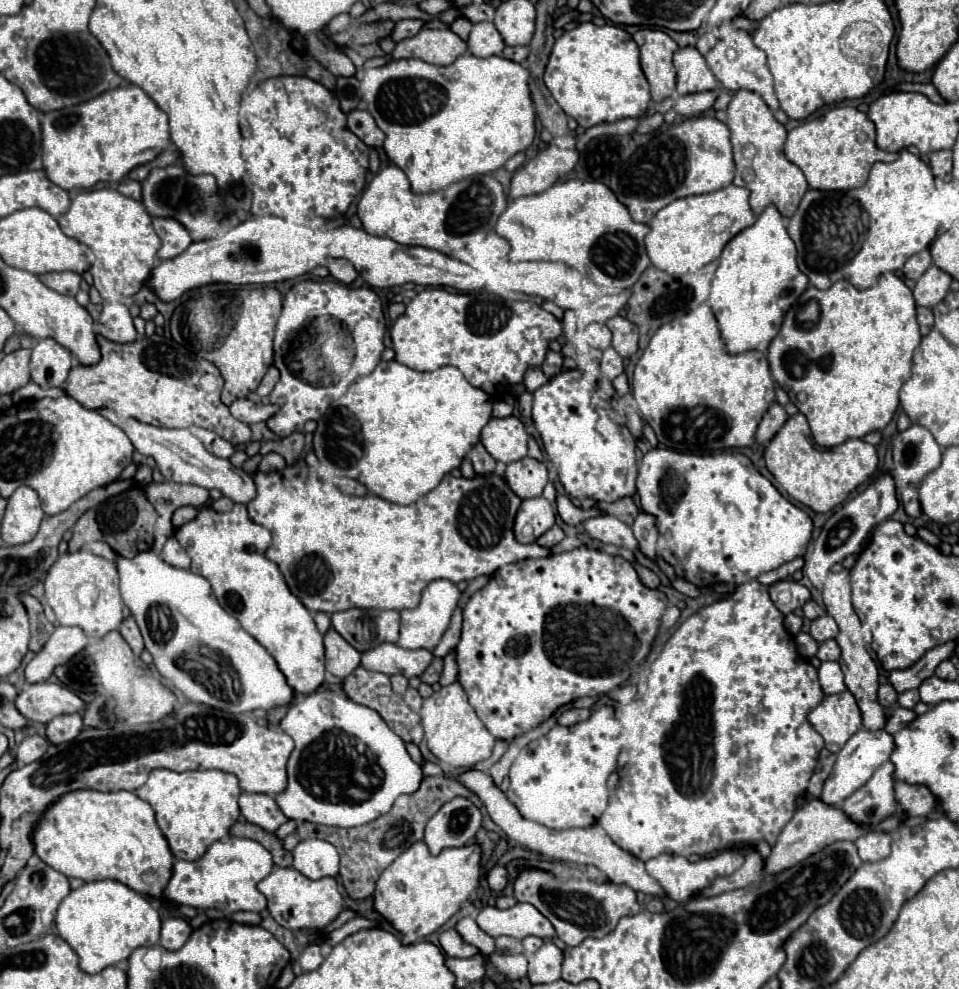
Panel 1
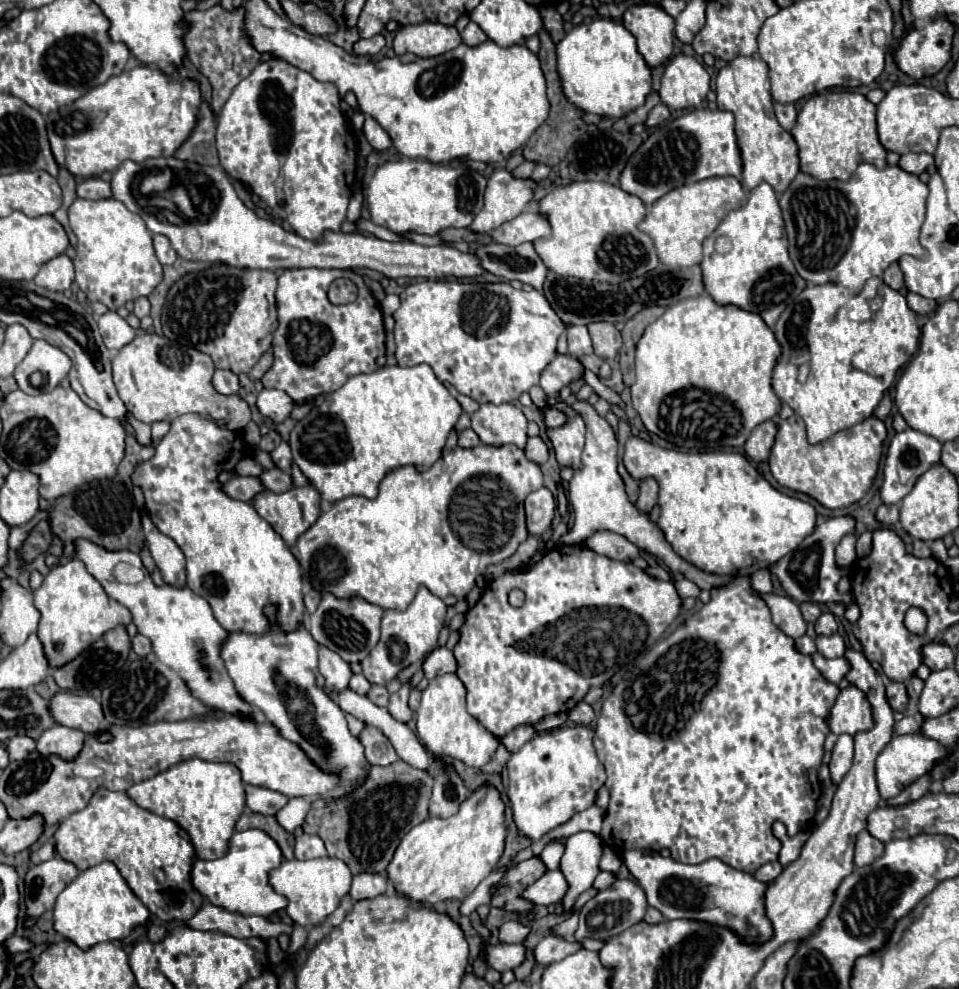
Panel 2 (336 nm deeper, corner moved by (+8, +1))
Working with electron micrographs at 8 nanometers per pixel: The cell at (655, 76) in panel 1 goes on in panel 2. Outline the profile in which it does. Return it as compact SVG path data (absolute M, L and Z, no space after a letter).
M633 4L625 12L625 28L637 38L645 62L655 68L673 52L673 18L655 4Z

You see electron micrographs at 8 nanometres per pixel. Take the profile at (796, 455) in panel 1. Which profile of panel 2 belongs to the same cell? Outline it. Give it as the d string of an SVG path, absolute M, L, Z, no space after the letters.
M793 414L791 418L779 424L779 432L769 456L769 468L781 486L791 488L795 492L803 492L821 502L825 508L847 508L869 492L873 478L879 470L885 438L885 422L875 416L869 416L867 420L847 430L841 430L829 440L813 446L807 442L803 418Z

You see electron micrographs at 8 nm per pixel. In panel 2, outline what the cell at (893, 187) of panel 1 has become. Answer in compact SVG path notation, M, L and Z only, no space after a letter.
M861 164L855 174L847 180L817 180L805 172L799 172L795 180L779 198L783 212L787 236L789 236L789 256L809 284L837 282L859 294L865 280L871 276L883 276L885 268L897 262L901 256L921 256L923 248L919 244L919 228L925 220L925 200L929 188L915 176L899 166L885 166L883 170L873 164Z

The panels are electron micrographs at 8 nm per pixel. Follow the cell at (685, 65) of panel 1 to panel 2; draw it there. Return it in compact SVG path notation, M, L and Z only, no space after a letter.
M677 54L661 78L661 102L671 110L699 106L709 92L709 74L695 58Z

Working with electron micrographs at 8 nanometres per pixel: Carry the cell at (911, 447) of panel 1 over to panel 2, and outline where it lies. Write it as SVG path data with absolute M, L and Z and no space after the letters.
M907 428L905 432L895 434L893 440L889 442L889 450L887 450L887 458L885 458L885 468L883 468L885 482L879 490L881 502L883 504L899 504L913 490L917 478L921 474L925 474L931 466L939 464L939 456L941 456L941 442L935 440L933 436L927 436L913 428Z

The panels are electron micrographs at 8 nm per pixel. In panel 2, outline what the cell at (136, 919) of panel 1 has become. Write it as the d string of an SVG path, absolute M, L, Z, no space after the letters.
M101 862L93 868L79 872L79 876L57 896L53 906L55 930L73 940L83 950L109 940L127 938L137 926L149 918L149 910L131 892L113 862Z

